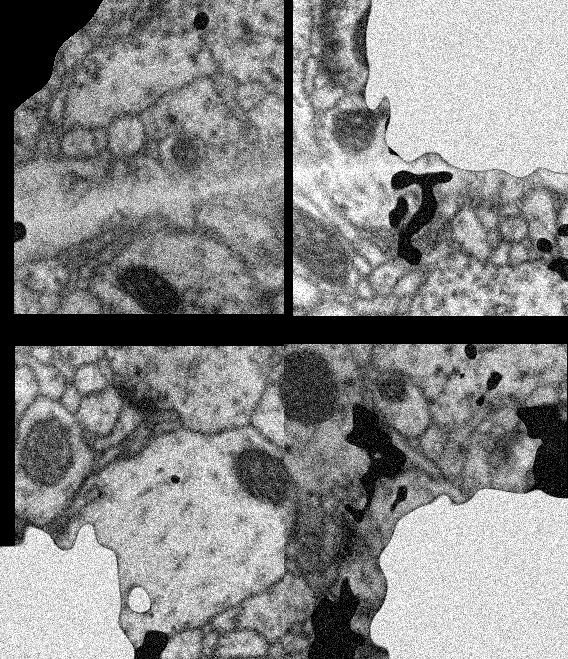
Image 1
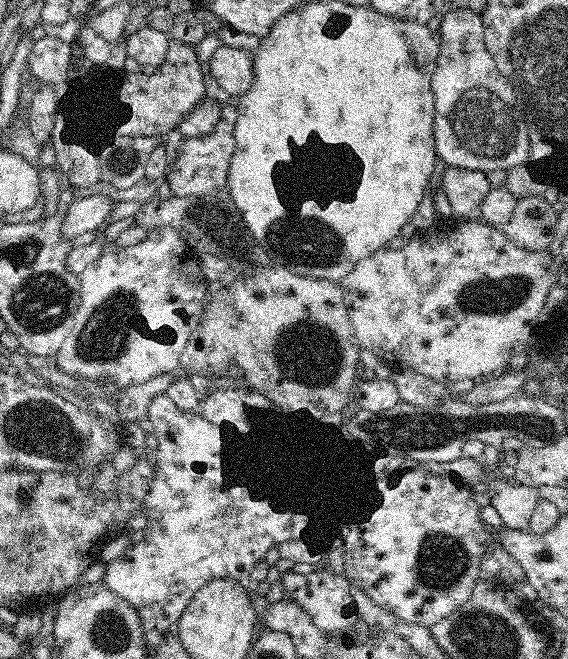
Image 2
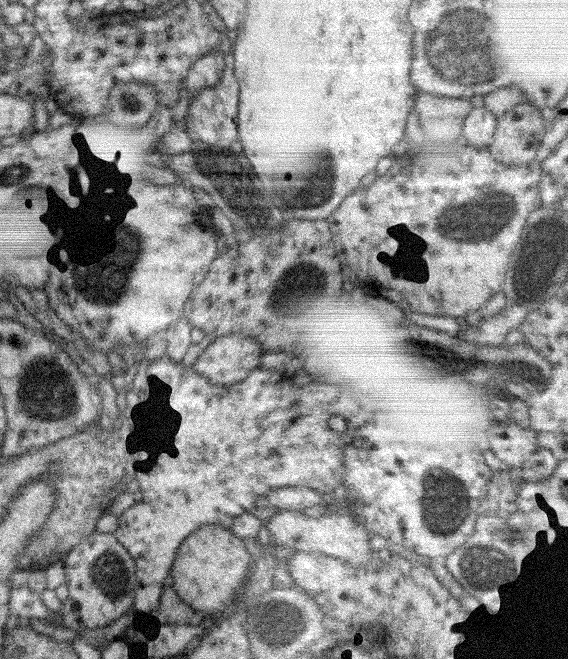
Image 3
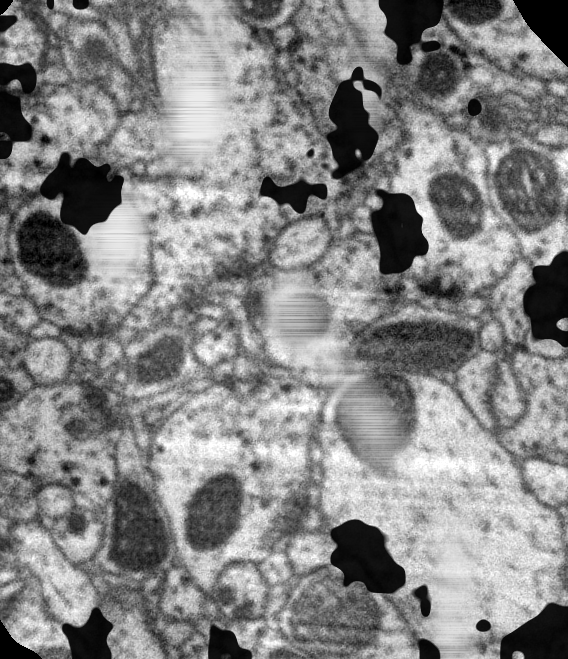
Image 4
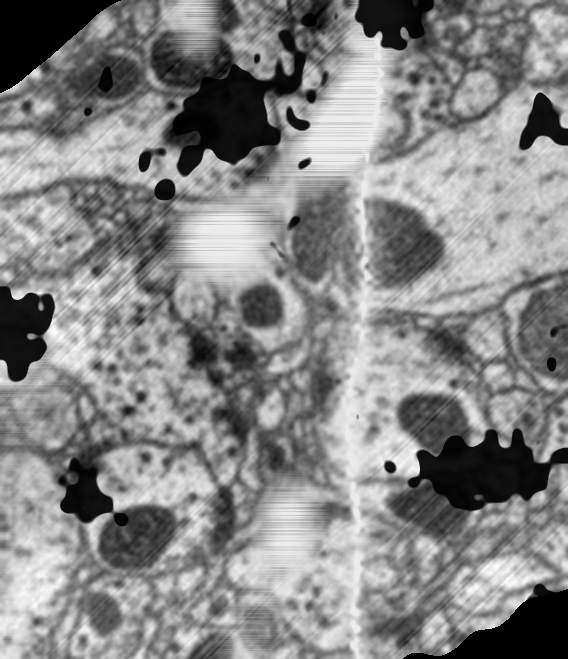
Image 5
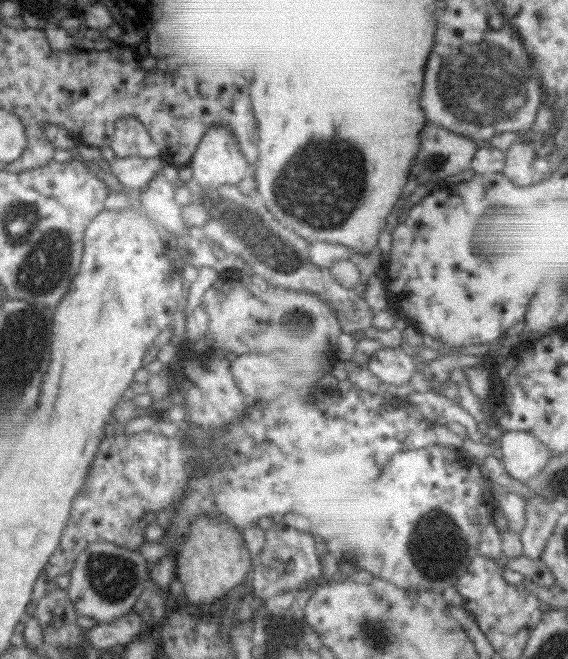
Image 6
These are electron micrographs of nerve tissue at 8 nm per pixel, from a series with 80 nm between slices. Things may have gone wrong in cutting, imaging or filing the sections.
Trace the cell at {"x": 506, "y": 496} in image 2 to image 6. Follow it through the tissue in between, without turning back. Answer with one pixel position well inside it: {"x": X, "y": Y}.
{"x": 523, "y": 456}

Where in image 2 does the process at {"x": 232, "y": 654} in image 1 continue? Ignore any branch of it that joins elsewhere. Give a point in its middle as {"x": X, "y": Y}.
{"x": 200, "y": 123}

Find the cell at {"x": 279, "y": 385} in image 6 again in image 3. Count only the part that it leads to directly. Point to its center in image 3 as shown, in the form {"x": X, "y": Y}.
{"x": 227, "y": 359}

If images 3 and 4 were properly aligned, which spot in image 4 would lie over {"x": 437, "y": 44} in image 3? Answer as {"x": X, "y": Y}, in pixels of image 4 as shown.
{"x": 362, "y": 602}

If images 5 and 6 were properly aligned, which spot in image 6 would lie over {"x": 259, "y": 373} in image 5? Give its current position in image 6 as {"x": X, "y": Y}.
{"x": 353, "y": 357}

